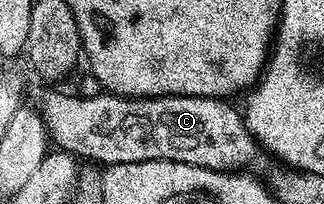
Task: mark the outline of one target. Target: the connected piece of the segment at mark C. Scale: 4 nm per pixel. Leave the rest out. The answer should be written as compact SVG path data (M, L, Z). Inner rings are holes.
M44 92L40 96L38 113L47 128L51 143L59 151L70 152L77 158L83 158L96 166L107 166L109 164L129 164L130 162L154 162L155 160L169 160L170 162L182 162L190 166L202 166L206 170L218 170L227 172L229 170L248 170L256 160L258 145L252 139L252 131L244 125L244 119L239 111L231 108L229 101L215 96L113 96L111 94L99 94L100 96L63 96L60 92Z

